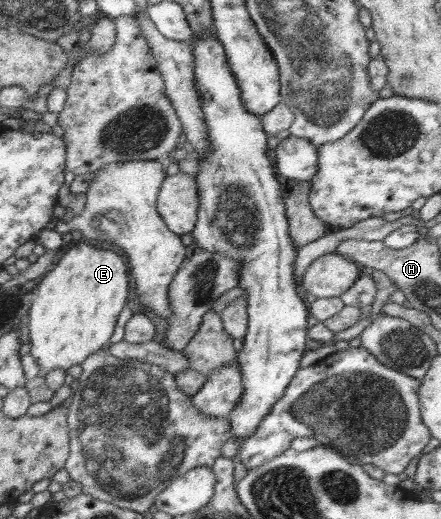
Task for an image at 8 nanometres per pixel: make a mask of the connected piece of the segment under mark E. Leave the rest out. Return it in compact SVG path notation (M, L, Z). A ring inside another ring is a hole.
M80 241L64 253L53 269L47 272L37 286L28 311L31 343L29 354L37 360L42 374L57 368L67 371L73 365L80 365L88 355L102 350L103 345L109 343L119 314L127 303L127 277L127 266L119 254Z

